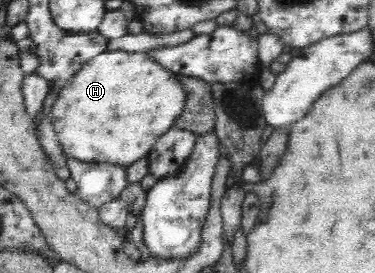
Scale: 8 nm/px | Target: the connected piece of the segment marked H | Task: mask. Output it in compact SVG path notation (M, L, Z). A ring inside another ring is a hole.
M105 51L81 68L56 97L52 125L62 151L79 162L107 162L126 166L147 157L158 139L174 127L186 103L186 93L176 73L159 65L148 53Z

